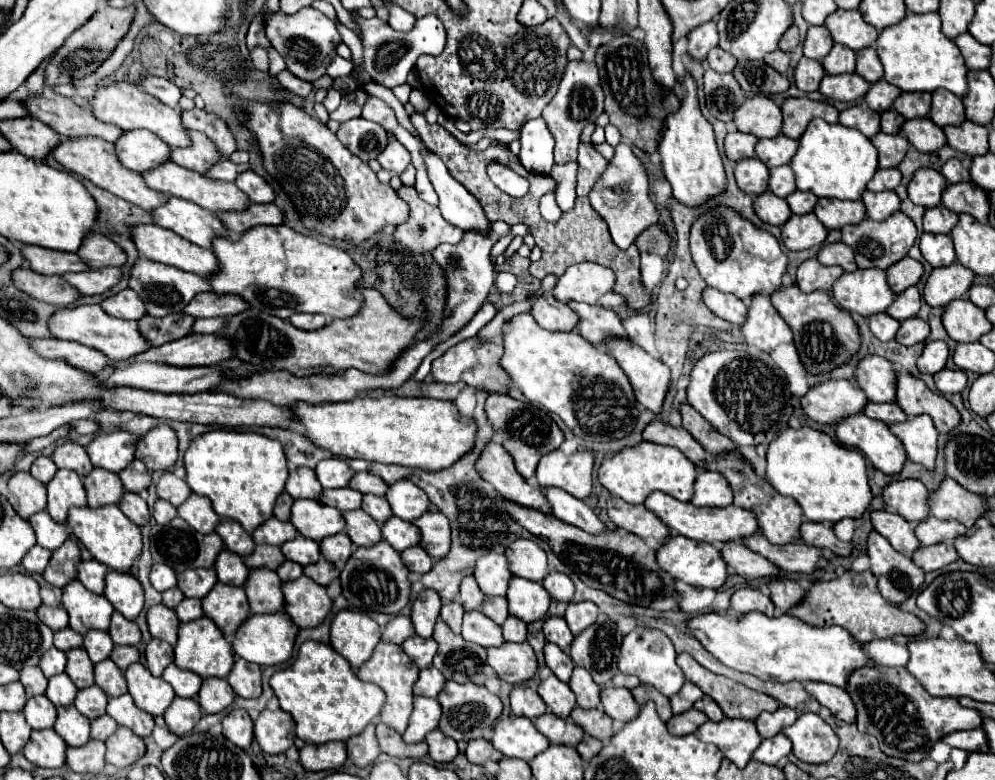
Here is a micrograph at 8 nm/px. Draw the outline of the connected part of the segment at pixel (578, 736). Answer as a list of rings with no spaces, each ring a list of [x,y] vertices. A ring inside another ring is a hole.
[[[552,713],[540,715],[534,721],[534,725],[542,735],[550,739],[550,743],[556,743],[556,745],[576,747],[584,739],[584,729],[580,725],[576,725],[572,719],[560,719]]]

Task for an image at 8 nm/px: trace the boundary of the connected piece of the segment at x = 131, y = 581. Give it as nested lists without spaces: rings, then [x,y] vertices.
[[[110,571],[106,575],[104,597],[126,619],[136,619],[144,607],[144,589],[142,589],[140,581],[130,573]]]

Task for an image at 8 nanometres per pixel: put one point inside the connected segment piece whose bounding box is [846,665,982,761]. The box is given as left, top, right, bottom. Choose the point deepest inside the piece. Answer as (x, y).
(892, 706)

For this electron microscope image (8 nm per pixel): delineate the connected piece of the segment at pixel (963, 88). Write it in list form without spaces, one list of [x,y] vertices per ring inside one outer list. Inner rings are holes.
[[[908,13],[898,25],[886,27],[876,39],[876,51],[884,65],[884,79],[902,91],[936,91],[948,89],[958,97],[968,91],[968,67],[956,43],[948,39],[940,29],[938,13],[914,15]]]

